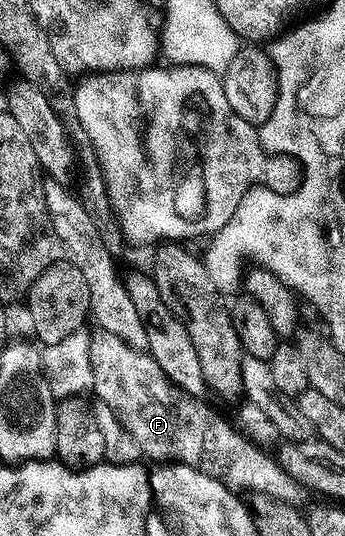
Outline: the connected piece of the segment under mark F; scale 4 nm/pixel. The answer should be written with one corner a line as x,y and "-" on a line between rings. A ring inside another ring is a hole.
98,330
91,338
91,362
95,378
93,395
113,410
118,421
136,438
136,442
140,442
143,453
147,457
151,456
154,462
187,464
216,478
224,487
231,490
243,488
243,493
246,494
251,492
272,494
289,504
299,503
298,499
304,495
304,489
279,467
277,459
264,453
267,451
243,435
233,423
230,425
224,417
217,416
205,404
207,402
205,399
180,390
180,386
172,383
164,374
164,370
156,366
149,352
128,346
128,342
116,338
116,334

